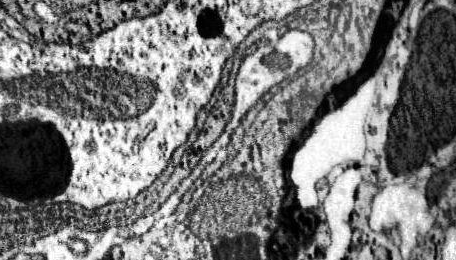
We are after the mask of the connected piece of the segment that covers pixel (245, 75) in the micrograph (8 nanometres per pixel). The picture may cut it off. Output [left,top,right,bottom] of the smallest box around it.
[213,31,313,147]

